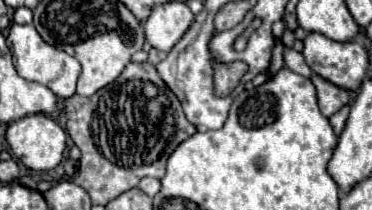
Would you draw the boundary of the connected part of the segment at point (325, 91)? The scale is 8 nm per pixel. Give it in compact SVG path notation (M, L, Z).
M311 75L311 81L317 89L317 99L319 99L319 109L325 117L331 117L335 111L339 111L347 101L349 101L349 93L333 83L329 83L327 79L319 77L319 75Z

